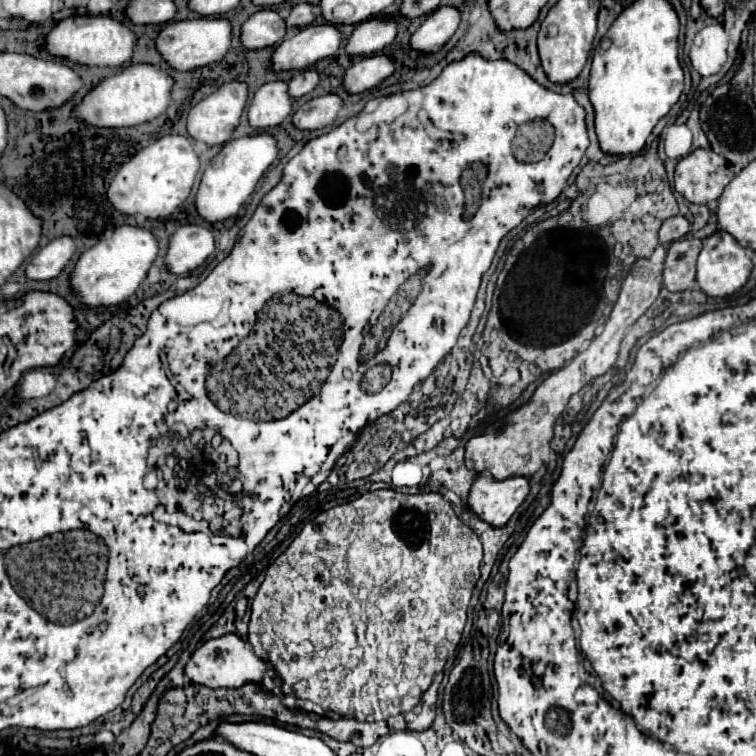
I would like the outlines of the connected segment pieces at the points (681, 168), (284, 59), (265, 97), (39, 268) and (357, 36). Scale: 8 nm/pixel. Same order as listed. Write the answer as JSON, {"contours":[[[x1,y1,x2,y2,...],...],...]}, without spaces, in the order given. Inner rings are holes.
{"contours":[[[698,148,678,162,674,188,692,204,708,204,720,198,732,178,734,172,726,158]],[[332,24,302,28,292,38,280,42,272,54,276,70,304,70,322,58,334,56,342,44,342,32]],[[274,80,266,82,254,94,248,118,254,128,270,128,282,124,292,112,292,96,288,94,288,82]],[[60,236,40,248,26,268,26,276,32,280,52,280,56,278,72,260,76,244,70,236]],[[370,18,352,32,346,42,346,52,350,56,370,56,380,52,384,46,392,44,398,34,398,20,390,18]]]}

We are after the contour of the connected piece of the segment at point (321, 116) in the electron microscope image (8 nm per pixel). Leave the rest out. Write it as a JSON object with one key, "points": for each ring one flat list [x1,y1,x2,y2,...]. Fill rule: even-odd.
{"points":[[338,94,316,96,316,98,304,102,294,112,292,122,300,130,320,130,320,128,326,128,326,126,334,124,340,108,342,108,342,98]]}

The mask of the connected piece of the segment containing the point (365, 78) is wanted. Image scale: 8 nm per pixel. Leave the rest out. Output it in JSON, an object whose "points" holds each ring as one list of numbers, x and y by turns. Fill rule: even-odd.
{"points":[[376,54,372,58,364,58,356,64,352,64,344,74,344,86,352,94,360,94,364,90,374,88,388,76,392,76,396,70,394,58,386,54]]}

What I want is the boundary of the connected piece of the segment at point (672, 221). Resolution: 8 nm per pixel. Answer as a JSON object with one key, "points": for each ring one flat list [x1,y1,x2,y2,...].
{"points":[[672,216,664,220,664,224,660,226,660,242,670,244,674,240,684,238,688,232,690,232,690,222,684,216]]}

